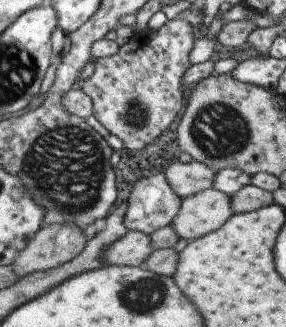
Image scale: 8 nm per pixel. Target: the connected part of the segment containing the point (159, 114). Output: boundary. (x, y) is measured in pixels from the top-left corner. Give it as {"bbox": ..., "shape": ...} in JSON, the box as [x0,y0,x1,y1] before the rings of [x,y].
{"bbox":[80,17,195,152],"shape":[[[176,17],[156,30],[133,34],[115,54],[92,62],[93,72],[82,80],[80,89],[91,99],[92,117],[121,140],[123,149],[135,152],[145,148],[177,116],[183,98],[182,78],[192,65],[190,50],[195,40],[189,22]]]}

